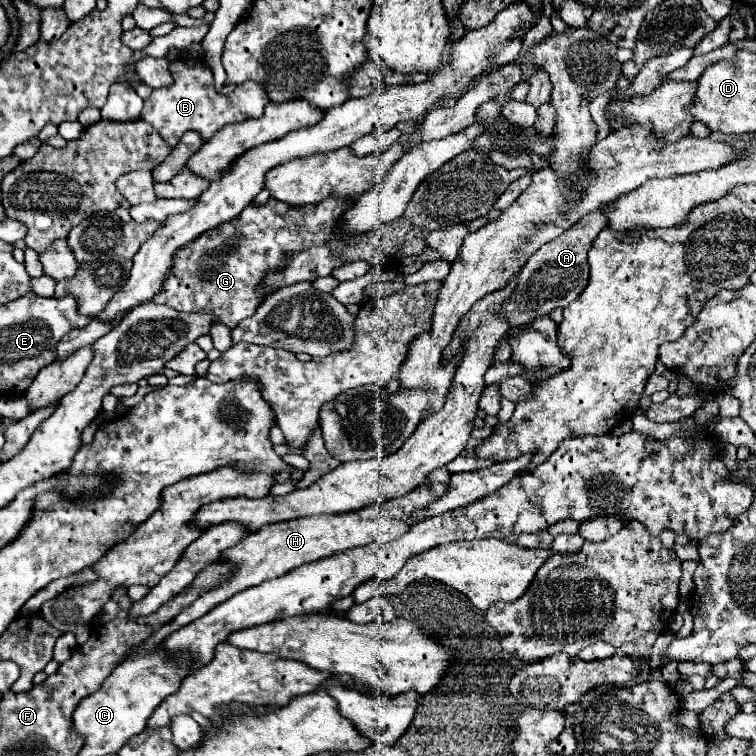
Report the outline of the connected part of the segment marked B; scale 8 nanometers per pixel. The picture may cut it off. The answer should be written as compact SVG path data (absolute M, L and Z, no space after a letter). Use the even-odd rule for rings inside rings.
M176 59L172 61L170 71L174 75L174 83L170 87L154 89L154 93L144 101L142 109L142 119L148 121L170 147L174 147L186 131L196 131L200 133L200 137L210 139L218 129L228 123L240 123L246 119L262 117L264 107L268 103L262 85L254 81L238 85L230 95L220 95L214 89L212 71L204 61Z

